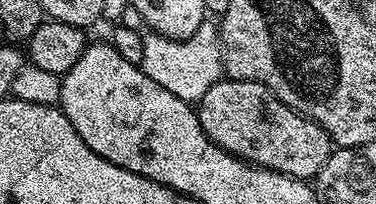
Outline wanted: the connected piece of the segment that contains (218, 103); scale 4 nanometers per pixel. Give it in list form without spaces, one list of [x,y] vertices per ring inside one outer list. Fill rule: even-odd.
[[[216,82],[201,97],[196,112],[203,132],[219,148],[253,166],[262,166],[292,178],[316,179],[335,149],[319,124],[283,104],[258,82]]]

